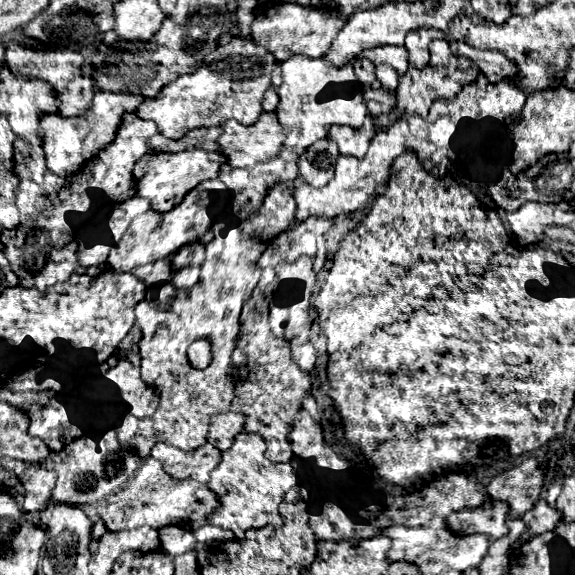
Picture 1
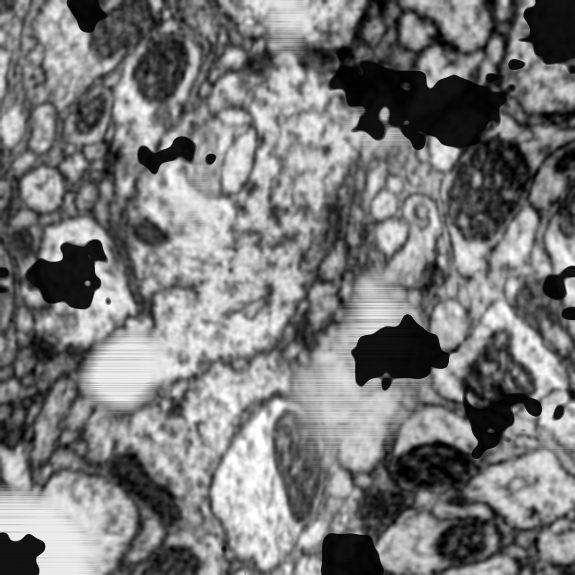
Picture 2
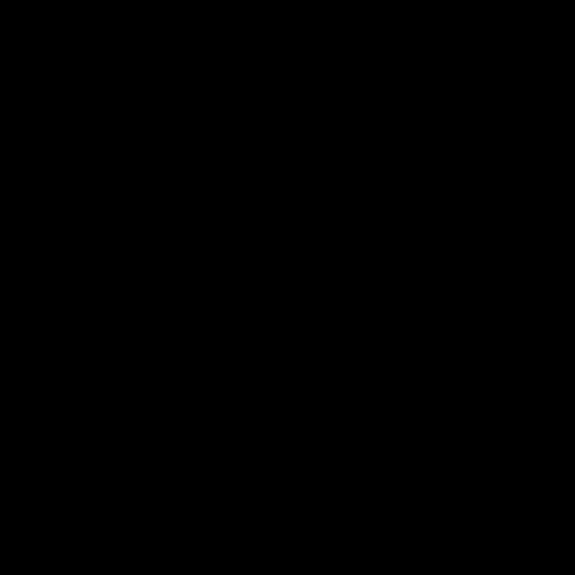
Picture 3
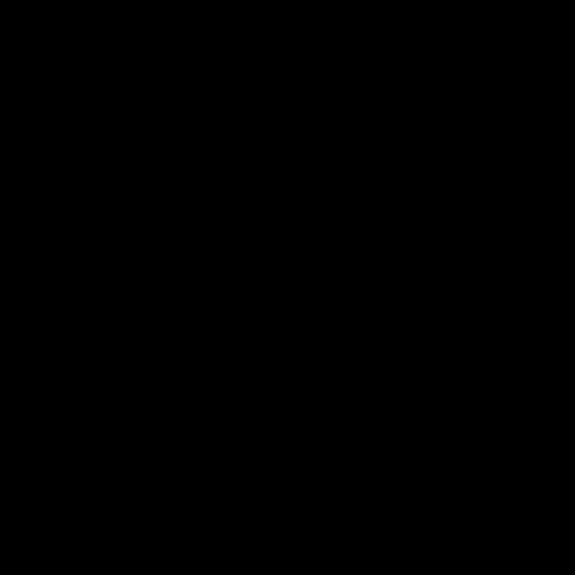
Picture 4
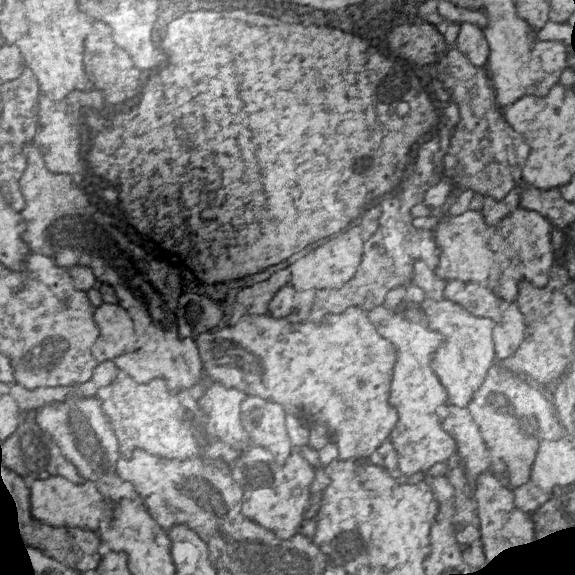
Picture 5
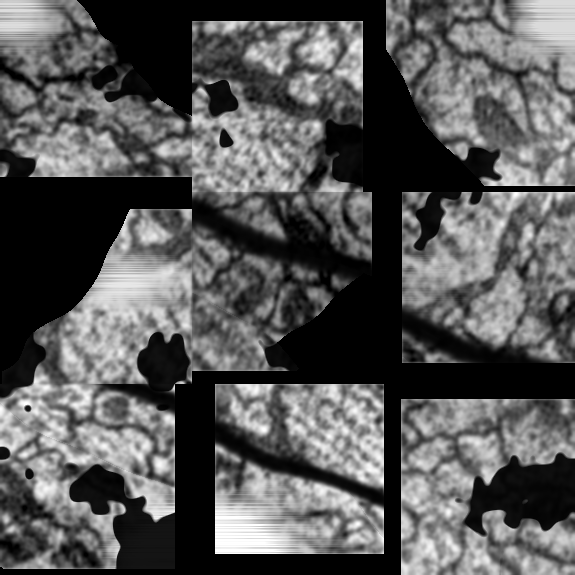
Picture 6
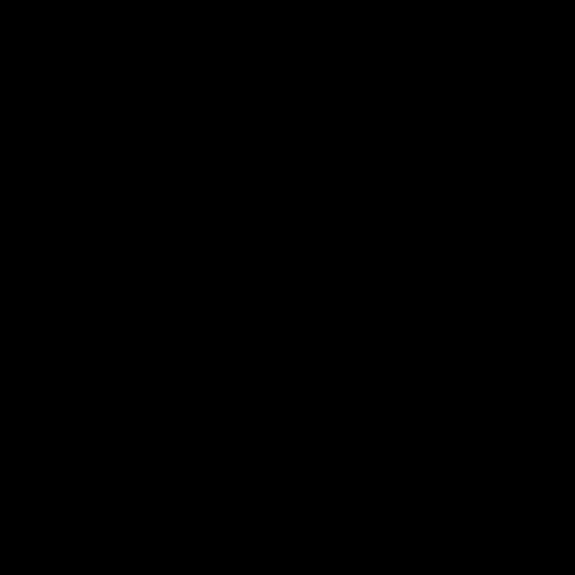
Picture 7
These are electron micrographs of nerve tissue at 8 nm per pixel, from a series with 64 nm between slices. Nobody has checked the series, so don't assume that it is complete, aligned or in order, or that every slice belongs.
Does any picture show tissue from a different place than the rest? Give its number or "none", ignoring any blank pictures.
2

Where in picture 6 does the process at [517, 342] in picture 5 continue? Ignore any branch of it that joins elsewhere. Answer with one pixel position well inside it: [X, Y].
[481, 454]

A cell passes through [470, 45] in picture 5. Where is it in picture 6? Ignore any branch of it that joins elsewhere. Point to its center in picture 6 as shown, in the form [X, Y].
[319, 48]

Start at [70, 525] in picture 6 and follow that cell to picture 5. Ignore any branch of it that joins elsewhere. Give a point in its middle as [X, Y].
[147, 415]

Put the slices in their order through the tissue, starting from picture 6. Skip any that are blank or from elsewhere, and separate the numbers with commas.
6, 1, 5

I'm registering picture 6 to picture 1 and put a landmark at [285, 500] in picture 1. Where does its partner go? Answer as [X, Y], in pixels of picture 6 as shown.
[41, 130]

